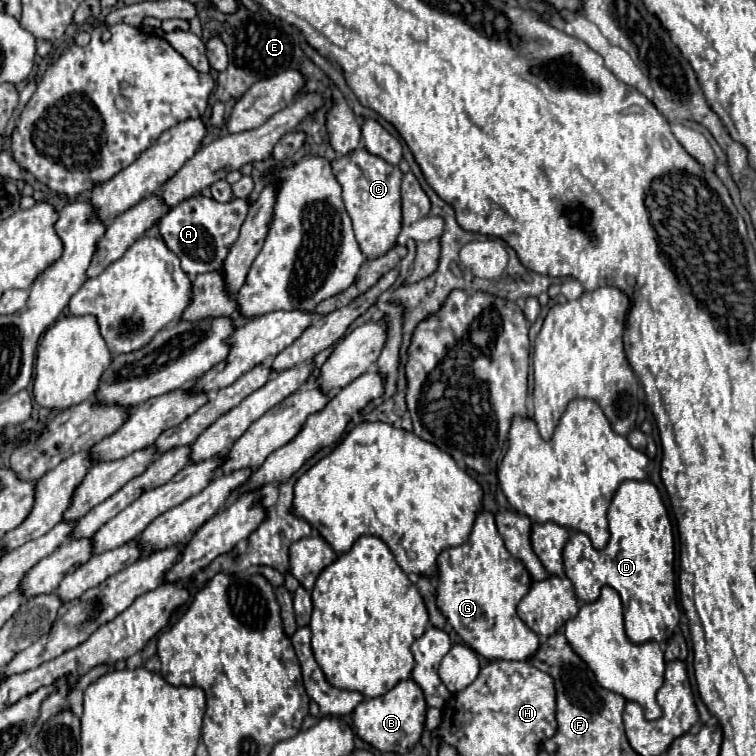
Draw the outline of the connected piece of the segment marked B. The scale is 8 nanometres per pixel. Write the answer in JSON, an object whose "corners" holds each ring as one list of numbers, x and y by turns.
{"corners":[[405,679,399,681,385,695,361,701,353,713,353,723,357,735,375,749,407,753,421,739,421,733,425,729,425,713,427,713,427,703,421,687,413,679]]}

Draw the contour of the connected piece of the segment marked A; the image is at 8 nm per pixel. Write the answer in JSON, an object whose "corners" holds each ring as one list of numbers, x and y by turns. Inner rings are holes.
{"corners":[[193,195,183,199,179,205,171,207,159,219,159,235,165,245,179,257,181,269,193,279,193,275,217,271,229,253,229,247,237,239,237,231,245,221,249,203,245,199,235,199,229,203,213,201,211,197]]}

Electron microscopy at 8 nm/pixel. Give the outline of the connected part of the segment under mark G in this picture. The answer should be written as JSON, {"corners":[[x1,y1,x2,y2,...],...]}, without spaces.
{"corners":[[485,509,477,513,473,531,469,535,469,541,451,547,439,553,437,557,437,607,447,617,455,633,481,657,485,659,509,659,509,661,527,661,539,647,537,635,519,619,517,615,517,603,529,591,531,587,531,575,525,569,525,565,515,559,507,549,505,543,495,527,493,515]]}

